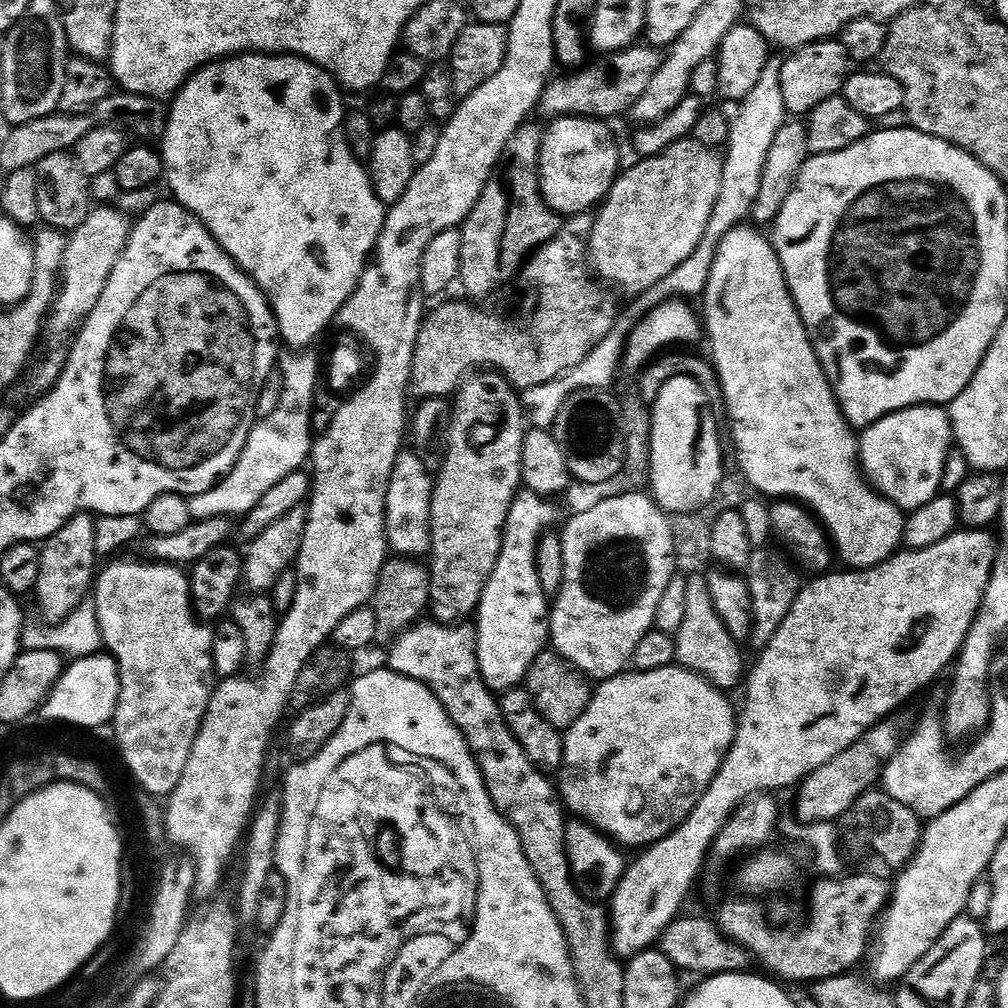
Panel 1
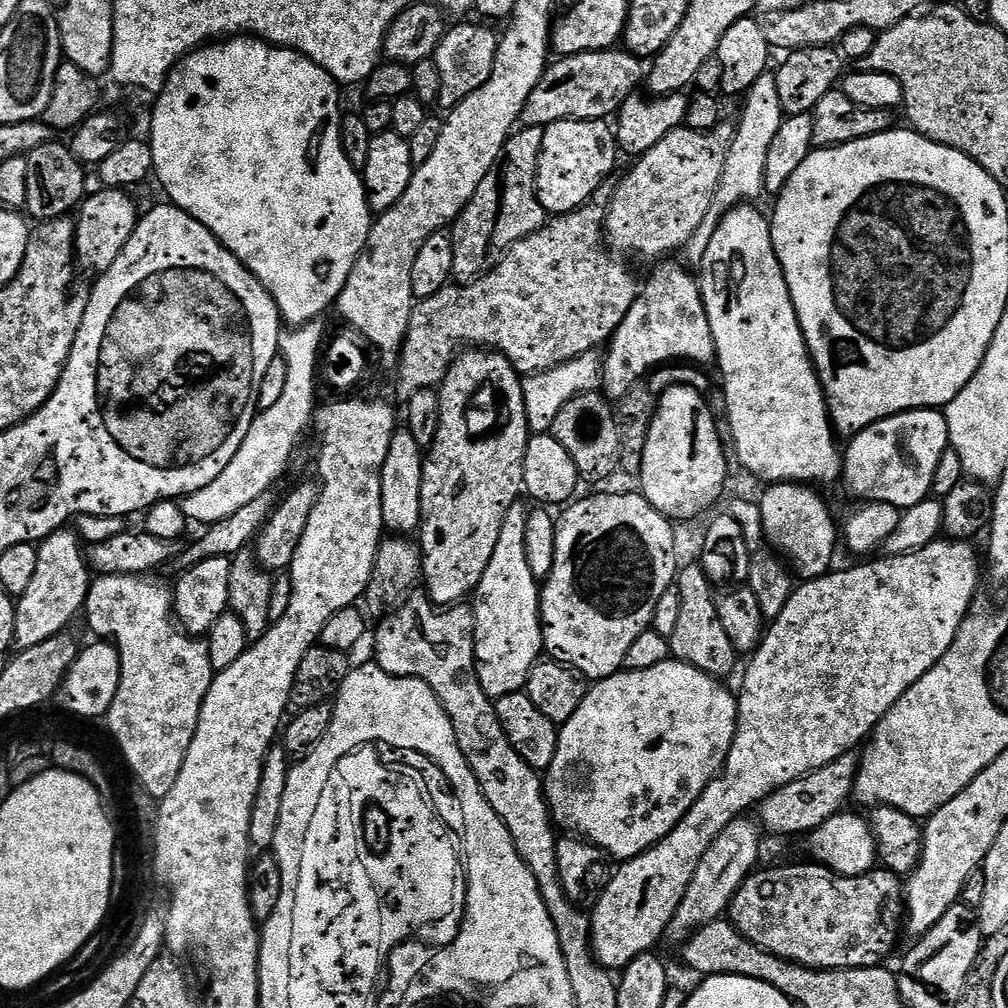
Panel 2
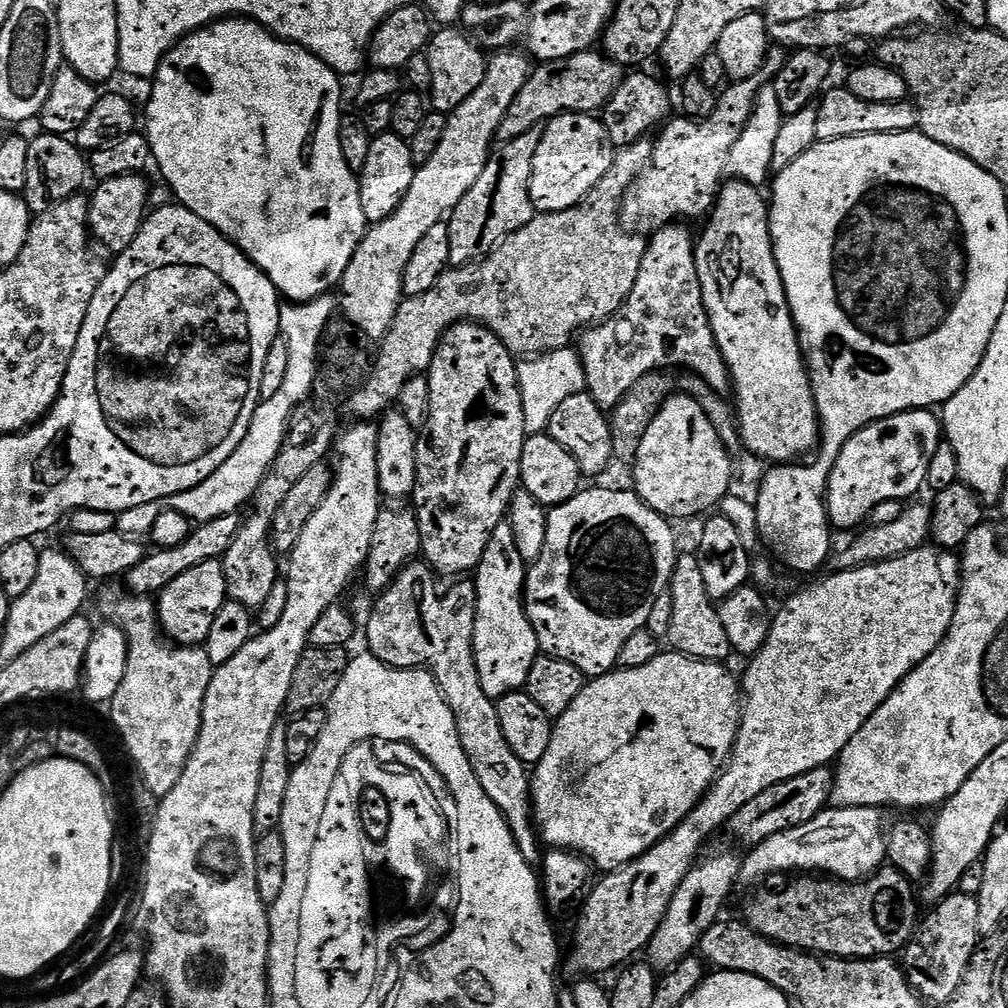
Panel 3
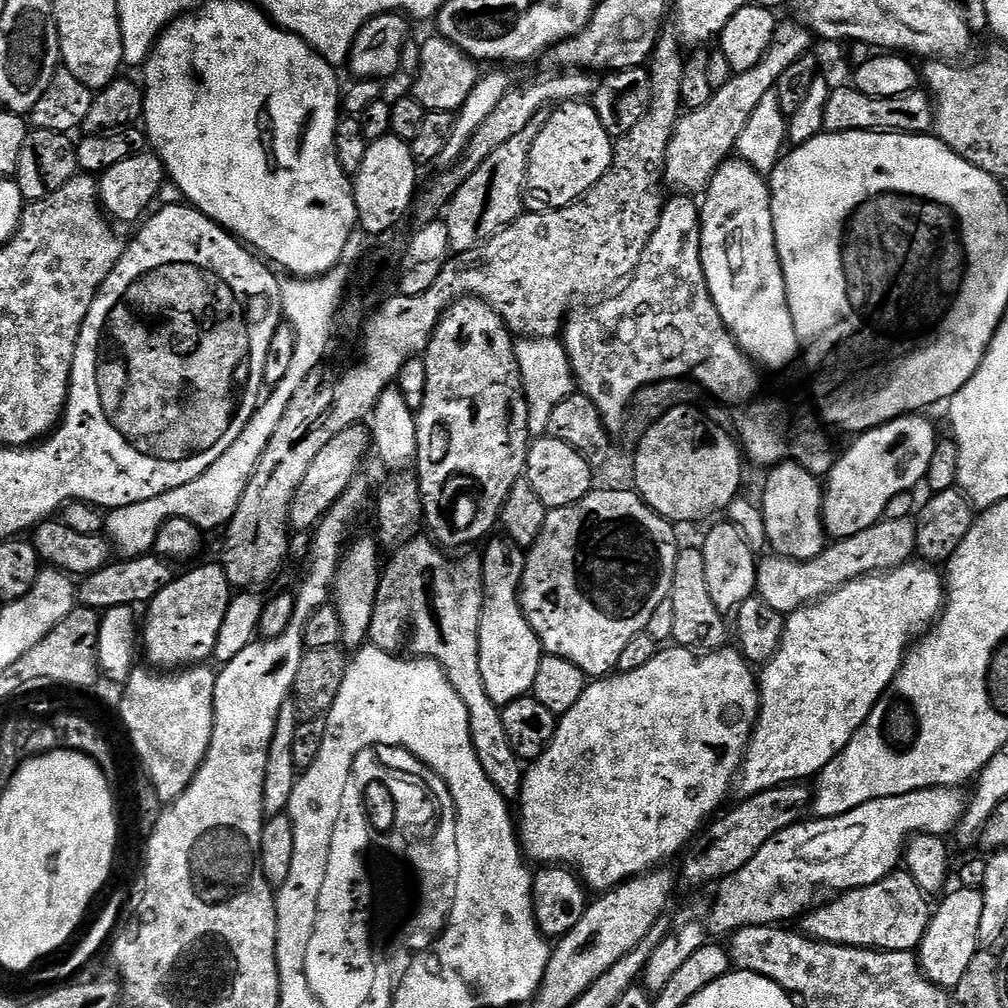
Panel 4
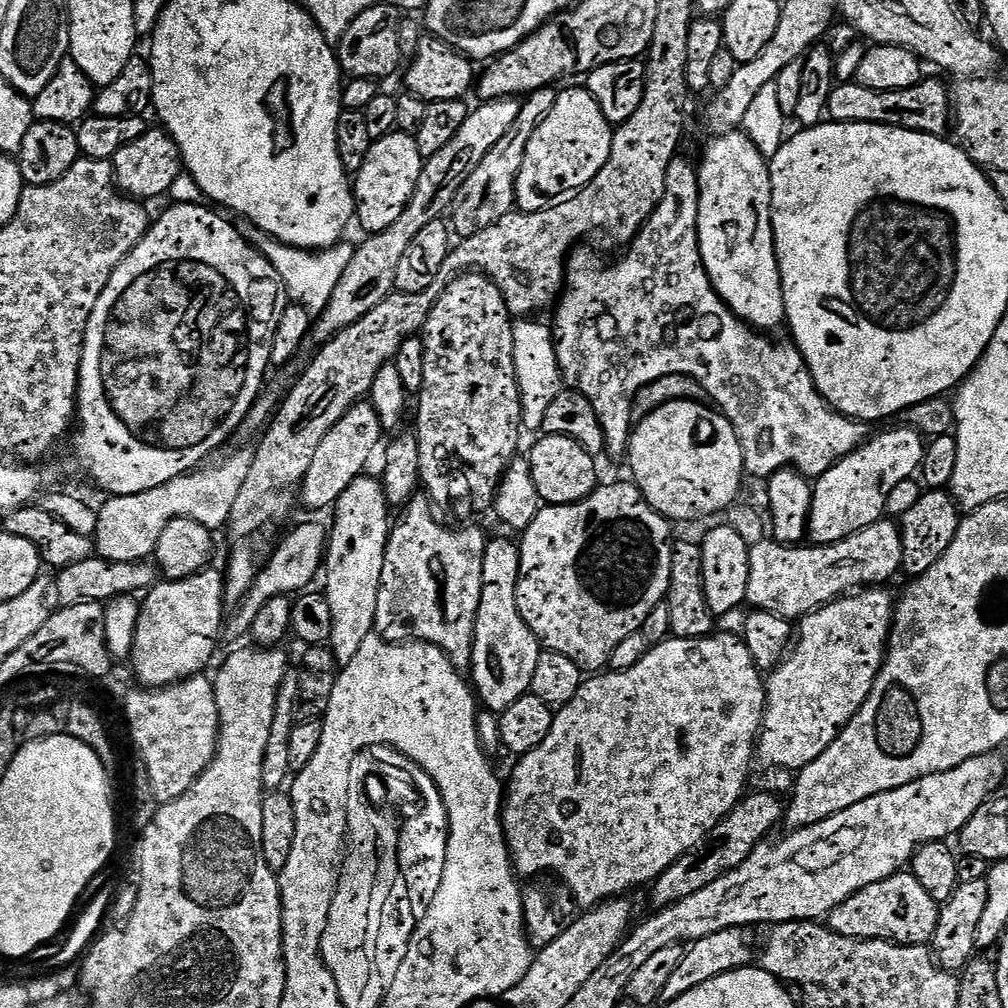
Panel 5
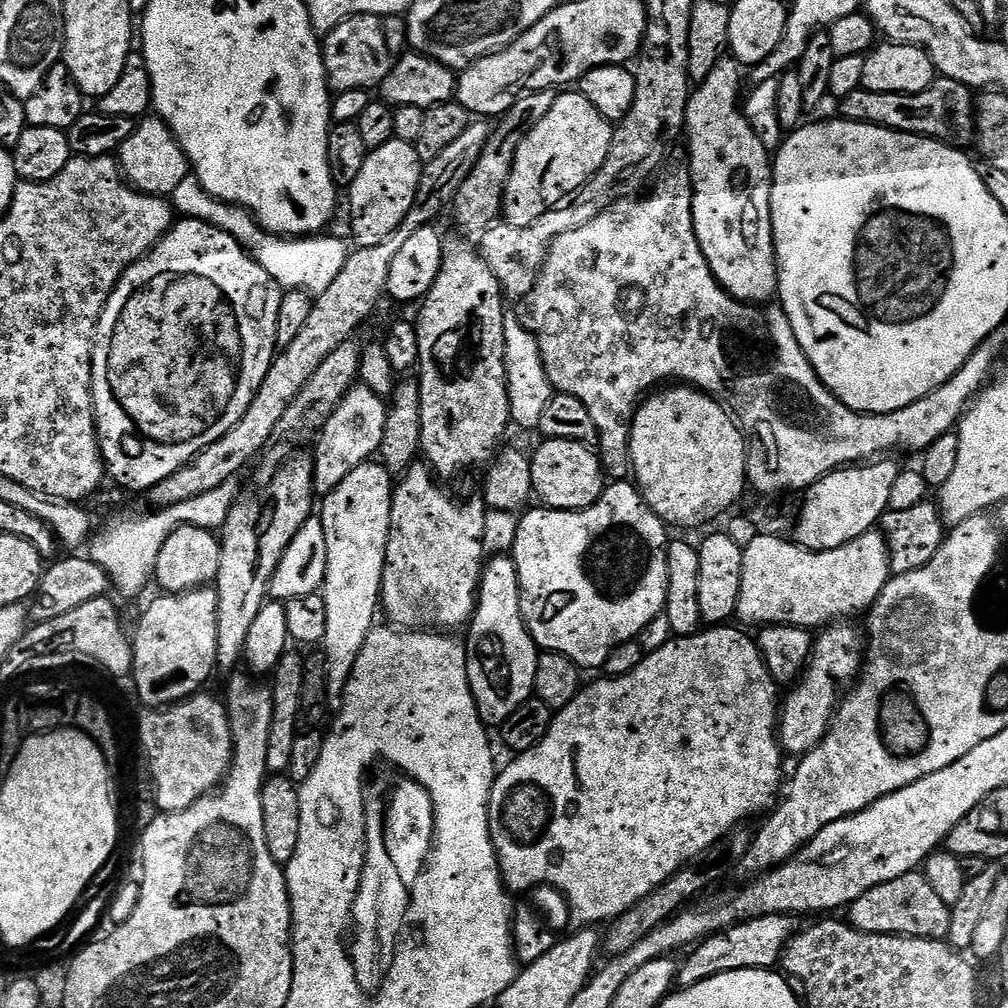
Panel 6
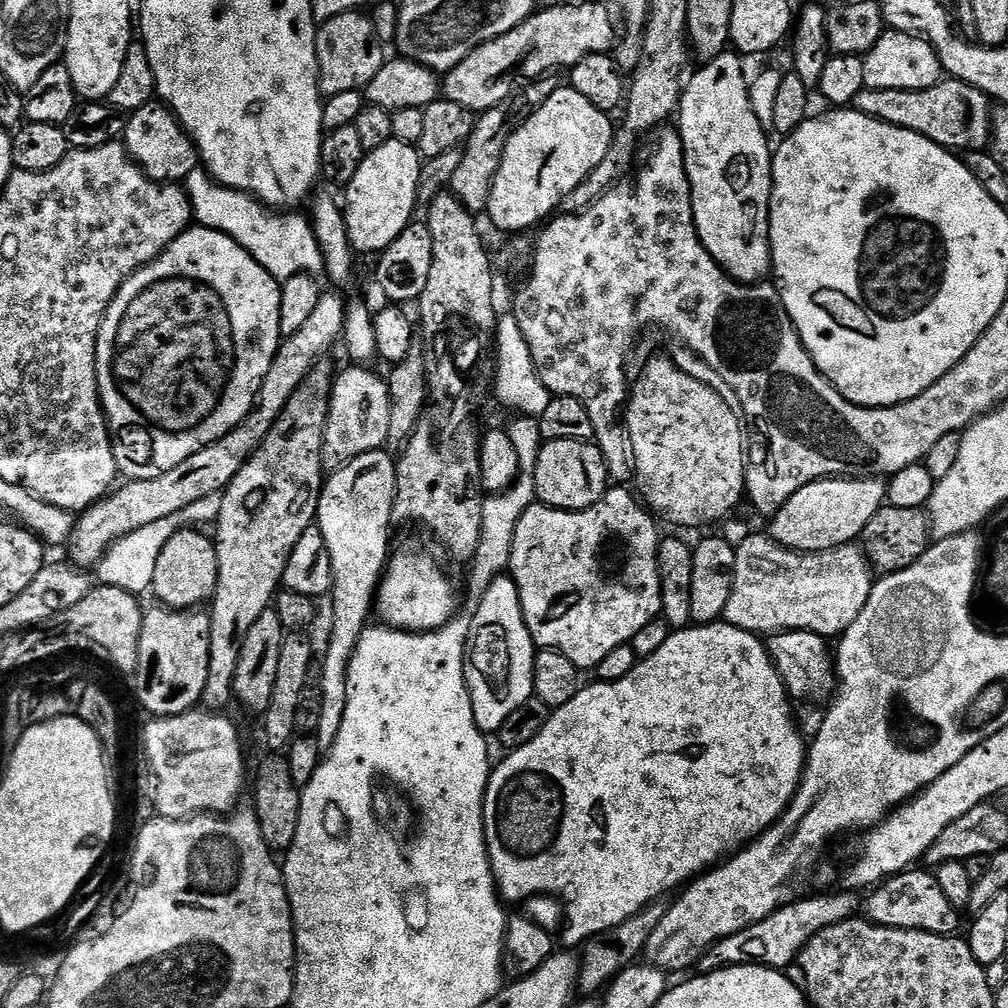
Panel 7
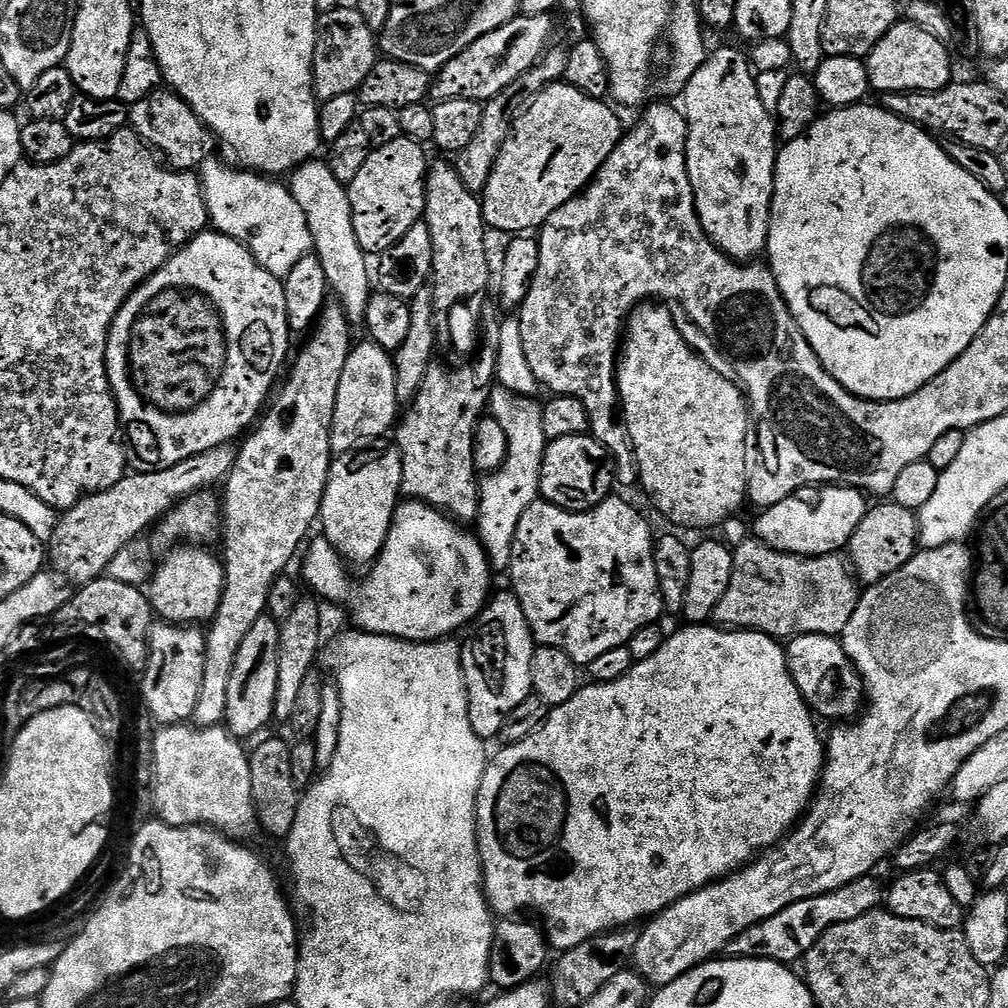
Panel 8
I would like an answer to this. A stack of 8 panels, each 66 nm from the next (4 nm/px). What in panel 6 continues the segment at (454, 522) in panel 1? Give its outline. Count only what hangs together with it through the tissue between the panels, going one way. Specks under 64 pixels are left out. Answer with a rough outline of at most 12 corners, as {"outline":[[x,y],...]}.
{"outline":[[449,239],[414,320],[420,446],[483,469],[513,423],[504,300]]}

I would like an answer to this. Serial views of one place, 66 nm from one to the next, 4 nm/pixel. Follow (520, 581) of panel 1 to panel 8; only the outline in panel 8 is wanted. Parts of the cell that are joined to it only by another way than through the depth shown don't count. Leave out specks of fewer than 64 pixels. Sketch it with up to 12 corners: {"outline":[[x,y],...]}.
{"outline":[[498,592],[463,641],[470,726],[495,741],[533,695],[532,631]]}

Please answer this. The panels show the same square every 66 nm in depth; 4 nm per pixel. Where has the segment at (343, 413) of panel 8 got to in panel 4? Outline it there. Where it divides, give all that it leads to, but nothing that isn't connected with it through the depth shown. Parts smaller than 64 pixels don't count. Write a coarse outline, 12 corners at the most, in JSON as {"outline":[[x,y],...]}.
{"outline":[[363,423],[314,458],[288,515],[315,529],[357,477],[370,448]]}

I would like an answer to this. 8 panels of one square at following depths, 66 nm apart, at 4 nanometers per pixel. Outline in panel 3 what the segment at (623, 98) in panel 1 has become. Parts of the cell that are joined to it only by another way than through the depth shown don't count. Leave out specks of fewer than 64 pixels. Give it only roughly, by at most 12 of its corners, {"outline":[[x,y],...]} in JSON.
{"outline":[[600,50],[531,69],[497,141],[599,113],[622,79]]}

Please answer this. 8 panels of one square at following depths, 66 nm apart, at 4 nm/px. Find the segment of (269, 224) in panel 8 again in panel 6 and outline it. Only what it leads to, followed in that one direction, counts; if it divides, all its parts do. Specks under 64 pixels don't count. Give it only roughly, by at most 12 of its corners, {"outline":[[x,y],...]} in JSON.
{"outline":[[192,174],[181,217],[221,228],[284,290],[326,291],[350,248],[336,236],[267,232]]}

